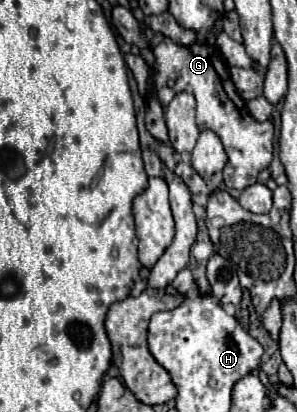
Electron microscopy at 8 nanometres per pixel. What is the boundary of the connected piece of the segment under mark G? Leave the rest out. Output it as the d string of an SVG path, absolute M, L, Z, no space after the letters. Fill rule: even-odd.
M165 37L155 49L155 93L161 99L161 105L167 107L169 101L181 93L189 91L197 99L197 127L209 129L219 135L229 157L223 169L223 181L227 187L245 189L257 181L257 175L269 167L273 159L273 123L255 121L247 109L247 103L235 91L233 81L229 79L229 69L217 45L209 43L191 43L177 45ZM167 79L175 79L175 87L167 87Z

